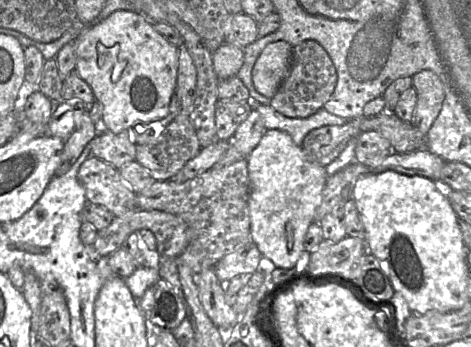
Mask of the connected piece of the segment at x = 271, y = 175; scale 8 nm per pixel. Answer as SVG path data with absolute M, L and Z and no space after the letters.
M268 129L253 151L246 158L250 180L249 214L251 240L263 257L270 259L276 267L292 269L303 251L305 235L314 221L315 211L321 203L327 181L324 166L310 160L304 150L296 145L291 136L278 129Z

